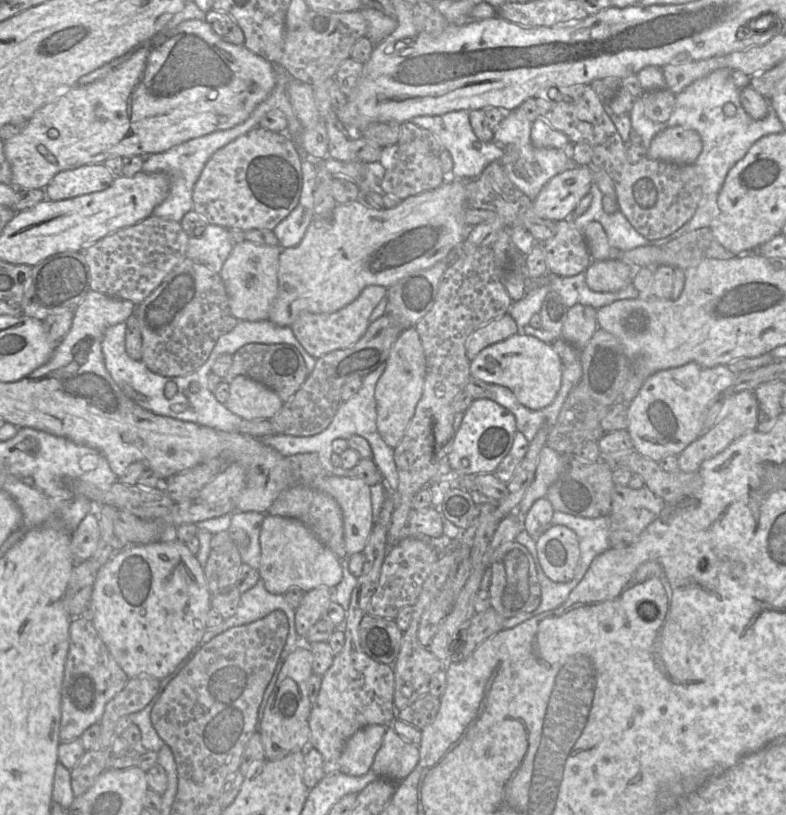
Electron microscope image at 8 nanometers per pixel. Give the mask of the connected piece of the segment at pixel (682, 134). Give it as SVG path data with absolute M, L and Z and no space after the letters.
M675 126L658 133L648 149L648 158L676 165L694 165L703 148L698 132Z

